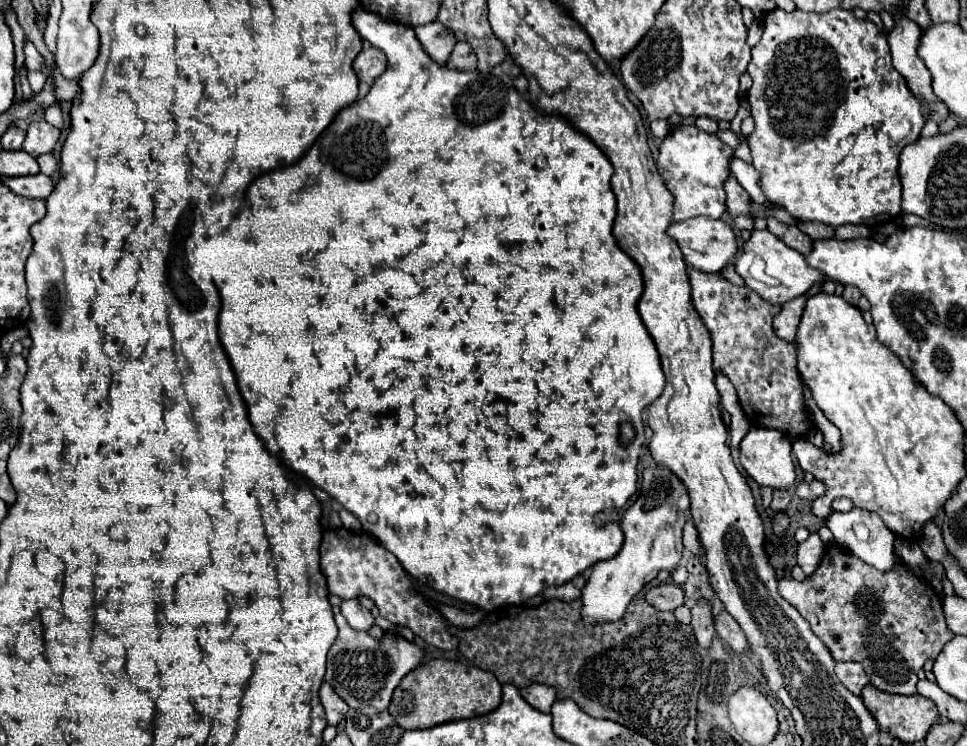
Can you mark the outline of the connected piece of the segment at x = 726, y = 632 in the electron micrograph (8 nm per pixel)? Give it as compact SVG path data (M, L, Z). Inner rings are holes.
M721 612L715 616L715 632L719 638L723 638L733 648L733 652L737 652L737 654L749 652L747 638L731 614Z

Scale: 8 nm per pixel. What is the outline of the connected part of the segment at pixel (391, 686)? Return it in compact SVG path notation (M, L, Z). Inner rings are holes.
M341 614L335 616L335 622L339 628L339 634L327 654L325 682L331 684L333 690L337 690L337 694L351 708L375 706L377 710L385 710L401 678L419 666L421 656L423 656L421 648L417 648L413 642L407 642L405 638L391 634L391 632L387 632L385 638L379 642L371 638L367 632L361 634L353 630Z

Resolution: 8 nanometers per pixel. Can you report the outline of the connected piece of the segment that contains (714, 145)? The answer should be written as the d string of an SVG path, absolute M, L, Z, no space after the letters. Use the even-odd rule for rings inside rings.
M679 126L669 132L669 136L659 146L657 168L675 198L673 222L689 220L695 216L707 216L707 218L723 216L725 212L723 184L731 174L729 172L731 160L733 160L733 150L727 144L723 144L717 138L717 134L707 134L697 126Z

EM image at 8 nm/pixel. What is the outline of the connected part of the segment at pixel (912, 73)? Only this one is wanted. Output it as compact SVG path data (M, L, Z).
M895 18L897 26L889 32L889 46L893 56L893 66L903 74L907 88L913 92L913 96L925 104L925 102L937 102L939 98L933 94L931 88L931 72L925 68L923 60L917 54L917 46L921 40L921 28L905 18Z

